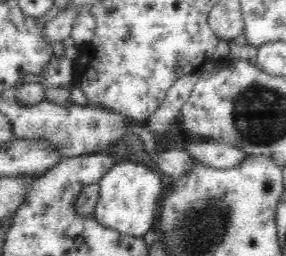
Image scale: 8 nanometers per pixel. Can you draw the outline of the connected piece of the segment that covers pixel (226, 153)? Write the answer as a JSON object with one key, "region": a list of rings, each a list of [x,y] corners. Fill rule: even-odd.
{"region":[[[199,139],[199,143],[186,145],[185,151],[191,158],[214,169],[231,169],[249,157],[240,147],[208,139],[205,141]]]}

